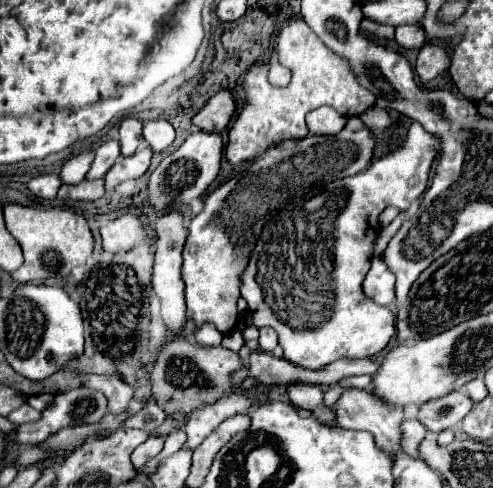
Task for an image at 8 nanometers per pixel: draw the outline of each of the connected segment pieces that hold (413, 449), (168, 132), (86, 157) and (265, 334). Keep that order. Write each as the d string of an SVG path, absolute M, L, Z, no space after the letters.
M406 420L404 422L404 450L414 456L418 454L418 444L426 438L428 430L418 420Z
M166 120L146 122L144 124L144 140L154 152L162 152L174 142L174 128Z
M92 152L78 154L78 156L70 158L70 160L62 166L62 172L60 172L62 184L78 184L78 182L82 182L84 176L86 176L86 172L90 170L92 160L94 160L94 154L92 154Z
M262 328L258 342L260 342L260 350L272 352L278 346L278 334L272 328Z

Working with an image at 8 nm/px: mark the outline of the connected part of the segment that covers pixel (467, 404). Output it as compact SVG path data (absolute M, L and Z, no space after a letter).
M464 390L450 392L438 400L430 400L418 408L418 420L432 432L442 432L458 424L474 408L472 398Z

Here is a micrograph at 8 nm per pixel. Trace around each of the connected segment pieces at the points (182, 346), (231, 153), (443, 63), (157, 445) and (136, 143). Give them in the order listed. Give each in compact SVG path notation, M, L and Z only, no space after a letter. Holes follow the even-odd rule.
M178 336L168 346L164 346L156 360L152 370L152 398L168 416L174 412L184 412L186 422L198 404L214 404L214 400L218 400L218 396L230 388L232 374L240 368L244 368L244 362L238 352L226 350L222 346L204 348L192 340L186 340L184 336Z
M292 18L280 30L278 54L280 64L292 64L292 82L290 82L292 90L274 88L266 78L268 66L250 68L250 72L244 78L246 104L228 132L226 158L234 166L262 156L272 144L280 144L282 140L306 138L308 128L304 116L314 108L332 106L342 116L360 116L376 102L374 94L366 88L360 88L358 80L354 80L350 64L346 64L342 56L326 48L326 44L308 28L308 24L302 18ZM248 126L252 128L250 138L248 138Z
M425 44L418 52L415 71L418 72L422 84L436 78L442 70L446 70L450 64L450 56L439 45Z
M150 436L144 444L140 444L134 450L134 454L132 454L134 468L142 470L150 458L154 458L154 456L158 456L162 452L162 448L164 448L164 436Z
M124 118L120 124L120 150L122 156L134 154L142 146L142 122L138 118Z

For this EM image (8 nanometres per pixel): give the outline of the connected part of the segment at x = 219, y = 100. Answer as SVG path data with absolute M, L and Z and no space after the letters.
M220 90L206 102L206 106L194 116L192 122L204 132L222 132L230 122L234 110L236 110L236 102L232 92Z

